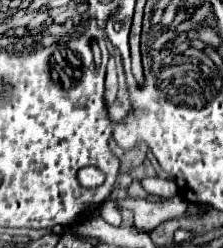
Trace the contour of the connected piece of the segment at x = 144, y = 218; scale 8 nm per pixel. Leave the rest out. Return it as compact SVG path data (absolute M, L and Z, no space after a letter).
M175 195L173 199L161 199L161 201L149 201L149 199L121 199L117 201L121 207L127 207L135 213L133 227L139 231L151 231L159 223L179 217L187 211L189 201L183 199L183 195Z

